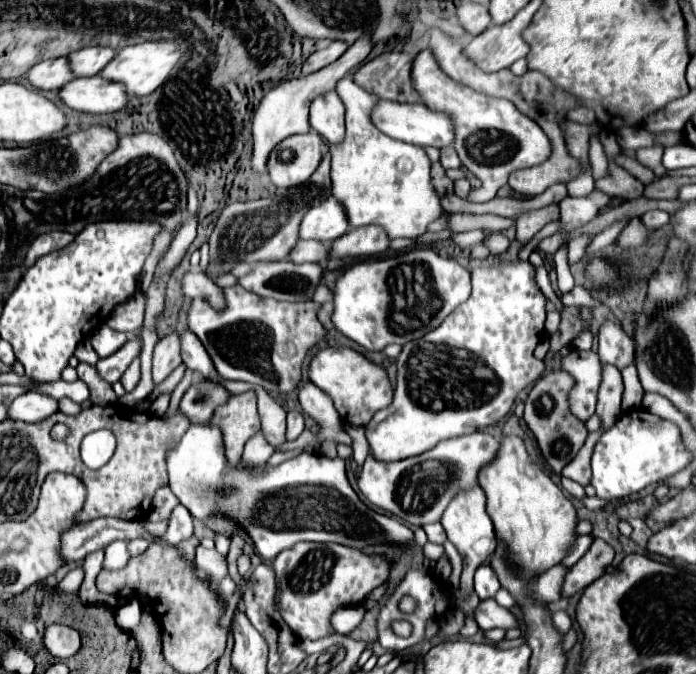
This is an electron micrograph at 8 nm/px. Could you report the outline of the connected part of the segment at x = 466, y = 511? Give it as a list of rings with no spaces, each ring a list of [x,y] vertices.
[[[474,487],[470,491],[458,493],[450,501],[450,505],[446,507],[446,511],[442,515],[442,527],[444,527],[446,535],[448,535],[448,541],[454,543],[454,547],[458,549],[458,553],[464,559],[464,571],[462,571],[462,577],[460,577],[460,587],[456,591],[456,597],[458,599],[454,599],[456,607],[460,607],[458,603],[460,601],[466,601],[466,597],[472,593],[472,577],[474,577],[474,571],[496,549],[496,533],[494,533],[492,519],[486,513],[486,497],[484,497],[484,491],[480,487]]]

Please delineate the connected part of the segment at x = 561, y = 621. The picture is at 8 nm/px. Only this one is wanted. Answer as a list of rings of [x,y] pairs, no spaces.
[[[565,611],[555,612],[552,619],[554,626],[562,634],[566,634],[572,626],[571,619]]]

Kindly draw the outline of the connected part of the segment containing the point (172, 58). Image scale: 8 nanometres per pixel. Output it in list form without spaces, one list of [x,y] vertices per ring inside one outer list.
[[[144,41],[144,43],[120,49],[114,55],[114,61],[110,61],[110,65],[106,65],[106,69],[102,69],[102,73],[98,75],[108,81],[124,85],[128,97],[146,97],[168,79],[178,59],[180,59],[180,51],[172,41]]]

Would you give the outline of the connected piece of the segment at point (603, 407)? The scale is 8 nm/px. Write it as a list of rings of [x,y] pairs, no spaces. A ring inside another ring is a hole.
[[[604,365],[602,367],[602,385],[598,391],[598,405],[596,405],[596,415],[600,417],[600,429],[606,431],[614,421],[622,415],[622,375],[614,365]]]

